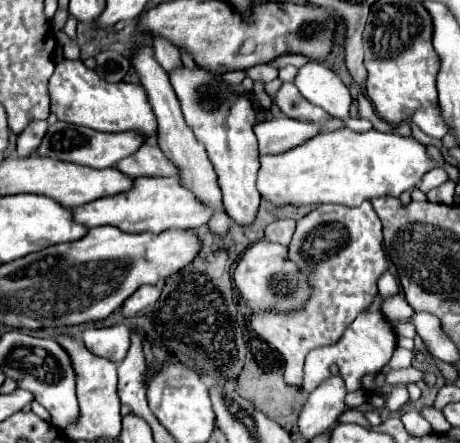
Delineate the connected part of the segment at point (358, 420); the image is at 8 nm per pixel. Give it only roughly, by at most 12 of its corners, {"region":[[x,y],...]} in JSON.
{"region":[[348,409],[338,423],[356,423],[370,427],[358,409]]}

